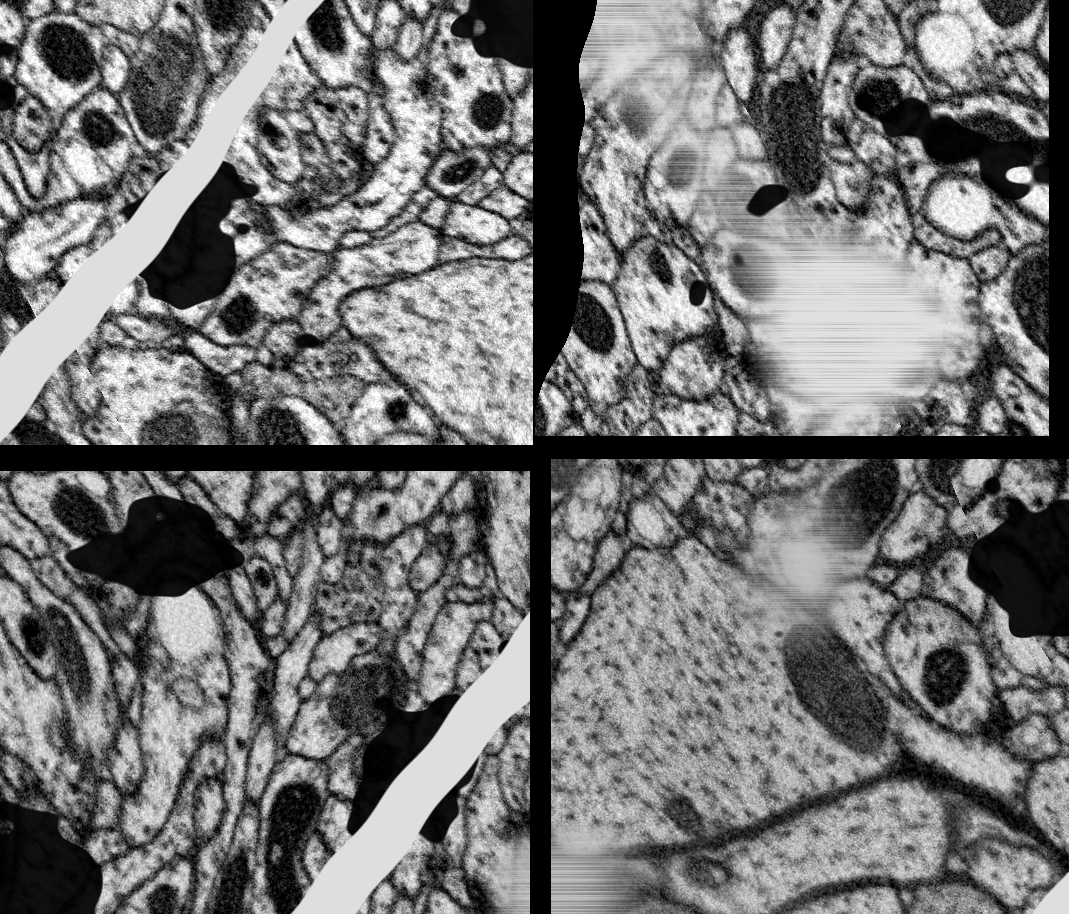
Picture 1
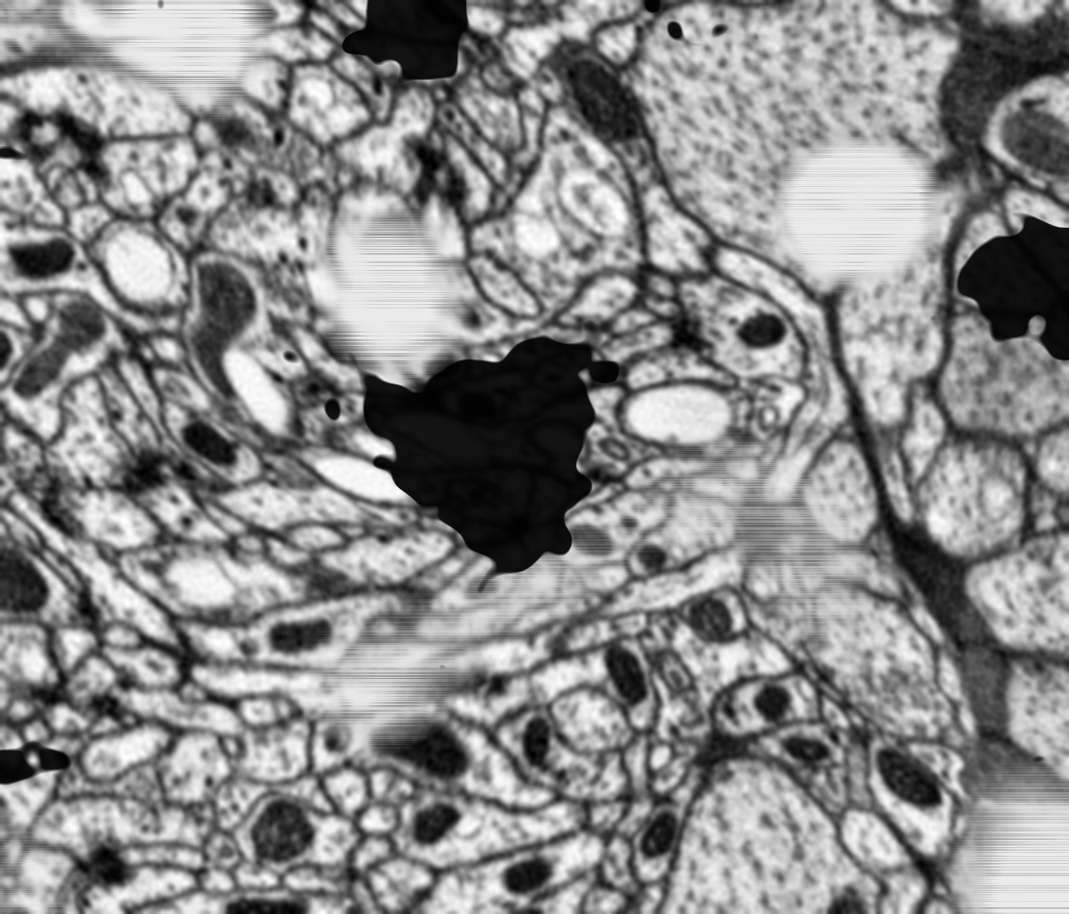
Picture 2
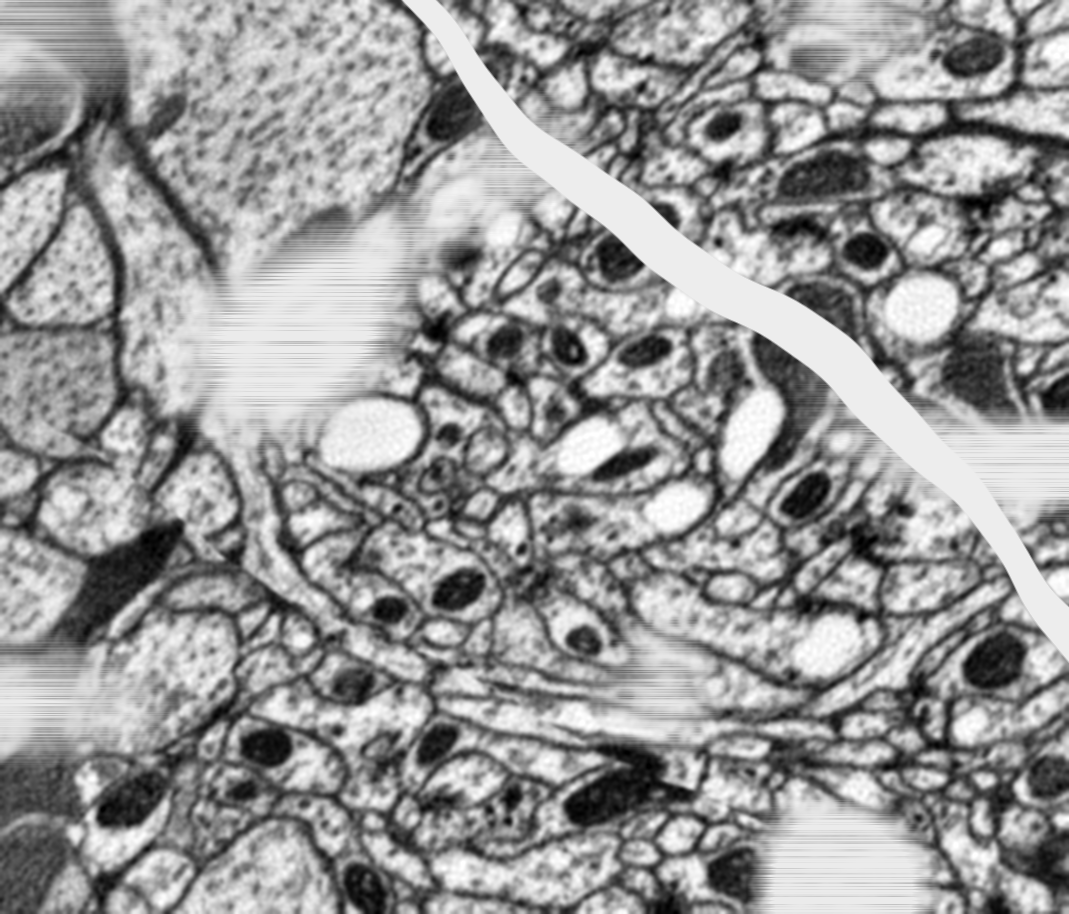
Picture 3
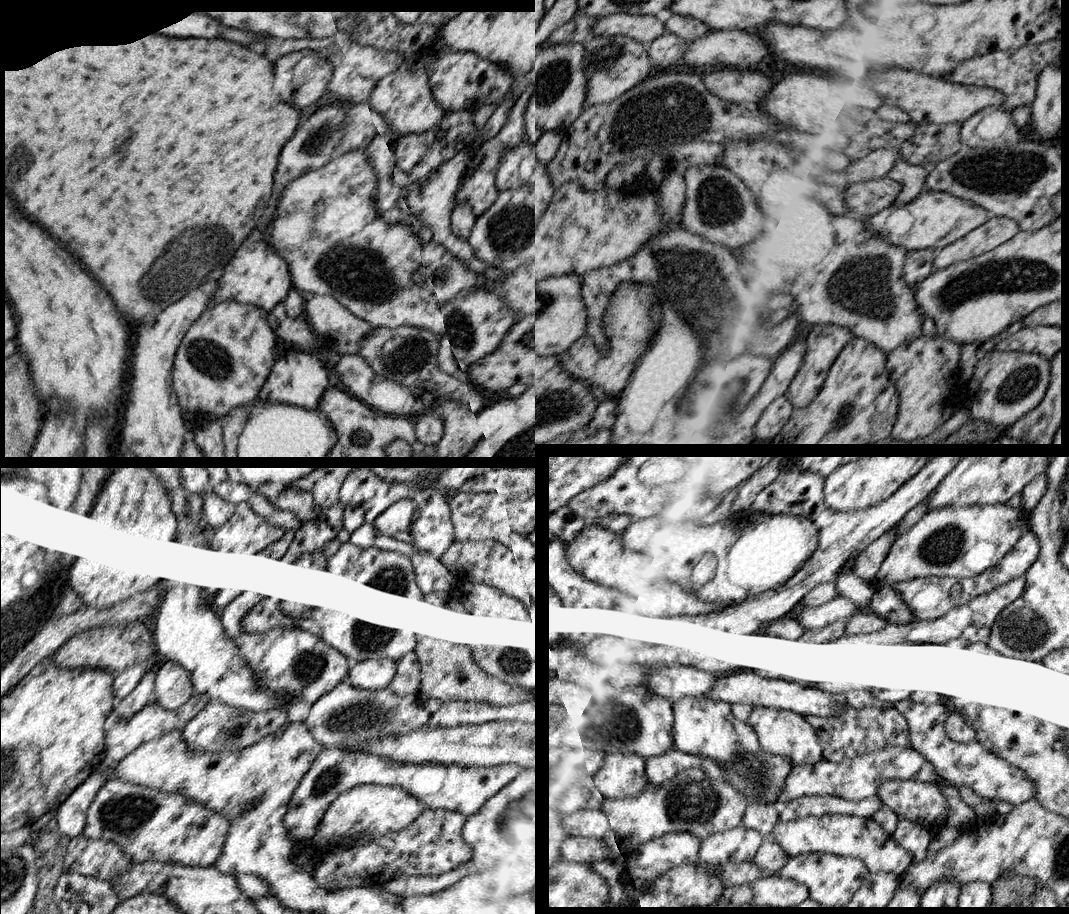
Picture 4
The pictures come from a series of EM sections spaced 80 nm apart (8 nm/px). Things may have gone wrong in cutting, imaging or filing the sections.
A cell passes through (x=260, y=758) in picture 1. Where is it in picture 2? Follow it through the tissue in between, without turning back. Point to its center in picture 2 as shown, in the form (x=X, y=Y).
(x=257, y=712)

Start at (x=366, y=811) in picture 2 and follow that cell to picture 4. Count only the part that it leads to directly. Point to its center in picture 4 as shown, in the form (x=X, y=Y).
(x=595, y=824)

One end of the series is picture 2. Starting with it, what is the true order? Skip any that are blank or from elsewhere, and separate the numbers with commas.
2, 3, 4, 1

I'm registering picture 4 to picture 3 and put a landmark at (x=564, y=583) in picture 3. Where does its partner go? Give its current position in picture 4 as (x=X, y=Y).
(x=486, y=577)

